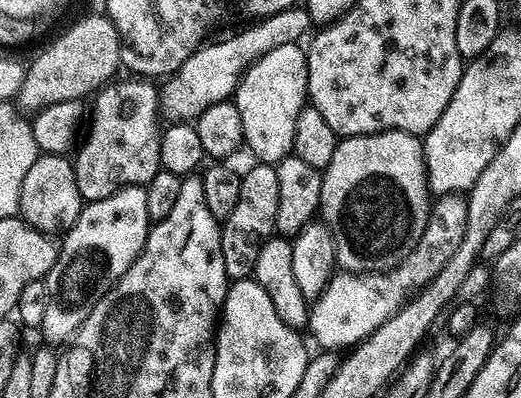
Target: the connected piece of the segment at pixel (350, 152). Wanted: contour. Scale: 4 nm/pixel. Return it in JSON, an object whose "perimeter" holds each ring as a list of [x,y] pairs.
{"perimeter":[[[385,130],[379,134],[361,134],[355,138],[342,138],[336,152],[332,152],[332,160],[322,171],[322,187],[320,188],[320,221],[328,228],[332,236],[332,244],[336,248],[336,263],[343,271],[352,274],[369,274],[371,272],[385,272],[393,270],[410,255],[416,248],[420,236],[424,236],[424,228],[428,224],[428,216],[432,205],[430,185],[426,183],[426,161],[422,155],[423,139],[417,134],[400,132],[399,130]]]}

